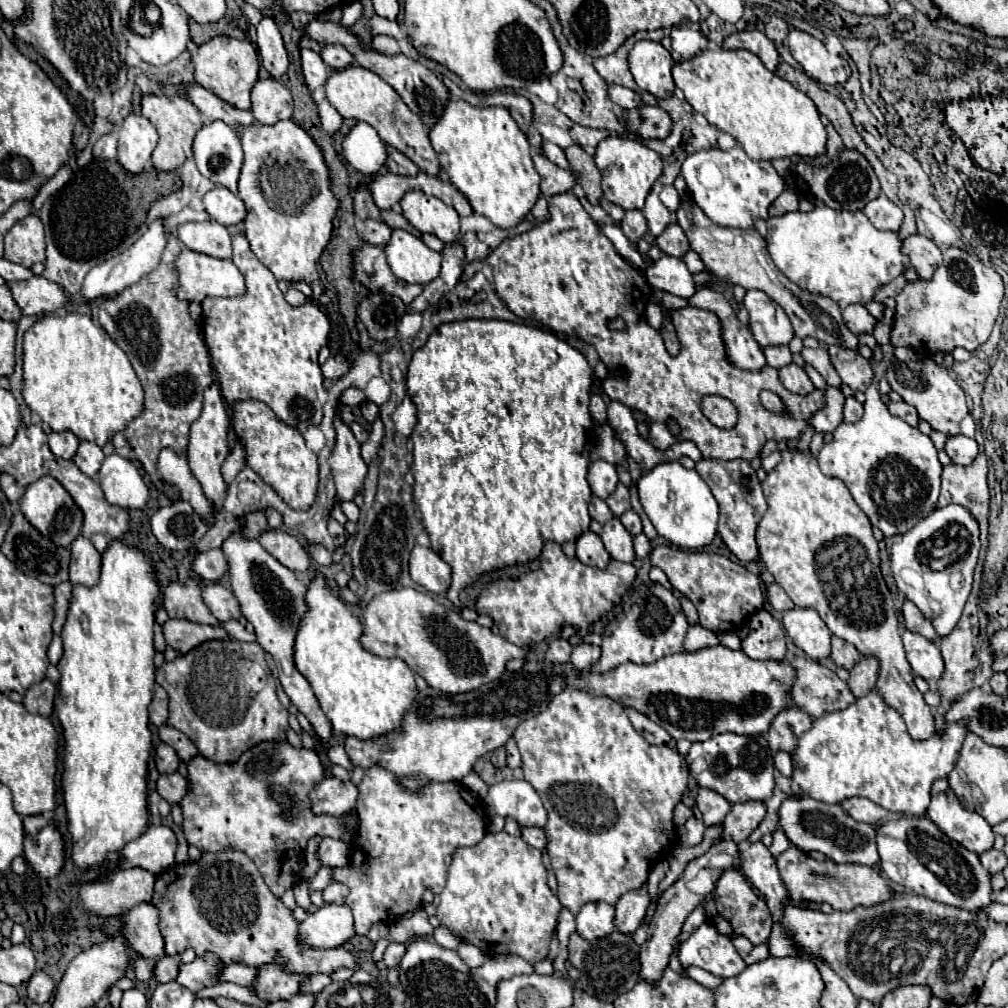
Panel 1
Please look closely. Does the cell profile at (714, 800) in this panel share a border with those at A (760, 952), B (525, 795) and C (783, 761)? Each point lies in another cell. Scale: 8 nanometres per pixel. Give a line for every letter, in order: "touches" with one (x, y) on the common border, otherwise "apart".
A: apart
B: apart
C: apart

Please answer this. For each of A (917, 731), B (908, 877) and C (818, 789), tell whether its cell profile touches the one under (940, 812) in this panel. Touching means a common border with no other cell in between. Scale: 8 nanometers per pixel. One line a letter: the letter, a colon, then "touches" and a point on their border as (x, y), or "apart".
A: apart
B: touches (949, 837)
C: touches (927, 806)

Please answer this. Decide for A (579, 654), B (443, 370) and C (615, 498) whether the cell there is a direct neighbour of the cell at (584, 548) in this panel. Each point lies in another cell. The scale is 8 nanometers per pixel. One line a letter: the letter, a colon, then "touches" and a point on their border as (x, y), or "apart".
A: apart
B: touches (580, 535)
C: apart

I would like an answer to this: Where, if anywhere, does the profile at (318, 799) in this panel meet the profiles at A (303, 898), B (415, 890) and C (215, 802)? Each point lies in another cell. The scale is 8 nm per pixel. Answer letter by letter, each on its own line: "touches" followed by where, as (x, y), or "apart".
A: apart
B: touches (357, 796)
C: touches (323, 813)

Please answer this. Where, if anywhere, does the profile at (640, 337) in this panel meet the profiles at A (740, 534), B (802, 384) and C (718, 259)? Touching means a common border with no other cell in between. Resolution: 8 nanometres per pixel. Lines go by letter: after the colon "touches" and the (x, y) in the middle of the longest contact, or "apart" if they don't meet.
A: touches (727, 459)
B: touches (788, 389)
C: apart

